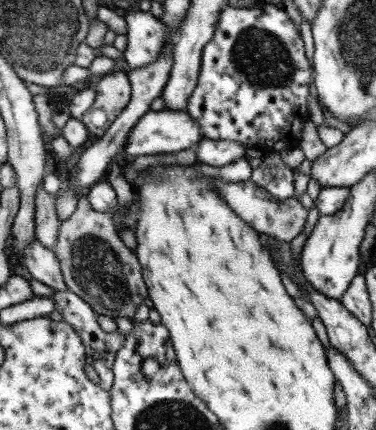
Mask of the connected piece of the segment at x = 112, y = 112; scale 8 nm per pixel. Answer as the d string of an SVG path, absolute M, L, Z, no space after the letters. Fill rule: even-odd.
M112 71L110 74L102 76L99 81L92 85L96 91L96 100L82 117L82 122L88 126L93 137L105 135L107 129L117 120L117 115L126 110L129 101L131 101L131 81L130 75L123 71ZM91 111L103 111L107 120L103 125L95 125L89 121Z

